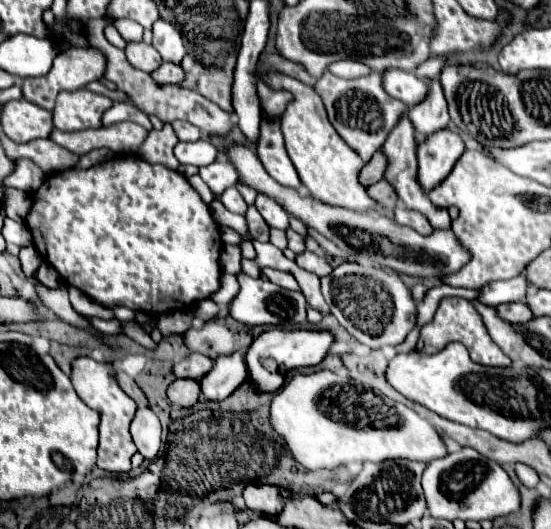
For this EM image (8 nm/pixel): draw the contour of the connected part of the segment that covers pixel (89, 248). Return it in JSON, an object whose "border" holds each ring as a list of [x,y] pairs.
{"border":[[[136,154],[114,156],[114,158],[106,160],[106,162],[94,164],[90,168],[68,168],[68,170],[62,170],[62,172],[48,174],[46,180],[42,182],[42,186],[32,194],[32,206],[30,206],[30,212],[26,216],[26,226],[28,226],[30,234],[32,234],[32,242],[34,242],[36,250],[60,274],[64,284],[78,288],[90,300],[94,300],[96,304],[106,306],[106,308],[126,306],[130,310],[140,310],[140,312],[158,316],[158,314],[164,314],[164,312],[170,312],[170,310],[194,306],[194,304],[210,298],[220,288],[222,240],[220,240],[218,224],[214,222],[208,204],[202,202],[198,192],[188,184],[188,180],[180,172],[164,168],[162,164],[150,164],[150,162],[146,162],[144,158],[140,158]]]}

